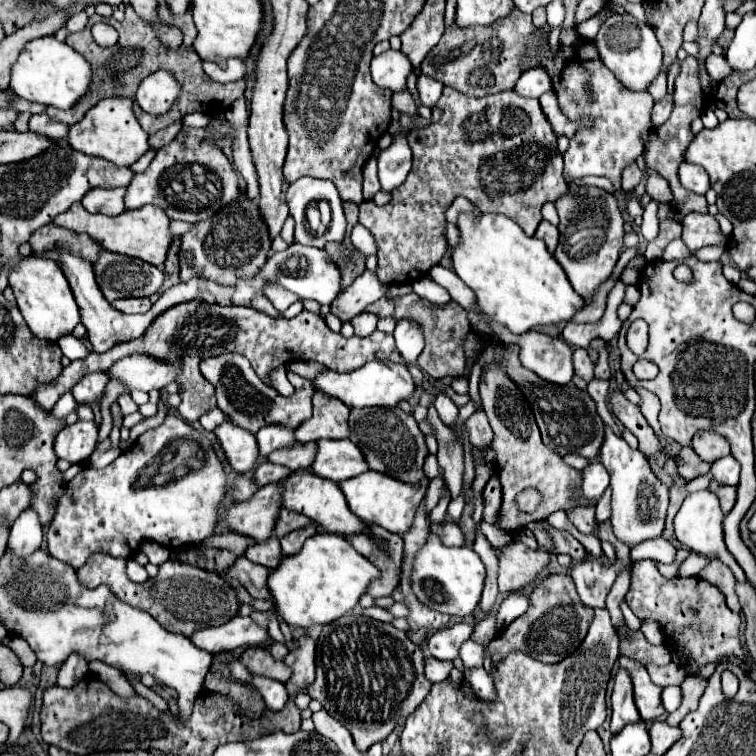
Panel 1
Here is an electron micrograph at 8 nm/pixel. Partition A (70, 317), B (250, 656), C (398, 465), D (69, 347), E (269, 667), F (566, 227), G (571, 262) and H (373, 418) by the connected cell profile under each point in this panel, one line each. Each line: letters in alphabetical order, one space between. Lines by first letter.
A
B E
C H
D
F G

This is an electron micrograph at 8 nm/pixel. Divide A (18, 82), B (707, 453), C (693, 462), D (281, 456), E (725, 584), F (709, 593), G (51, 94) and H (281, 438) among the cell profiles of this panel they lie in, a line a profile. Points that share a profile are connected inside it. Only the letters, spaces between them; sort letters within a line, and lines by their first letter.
A G
B
C
D
E
F
H

